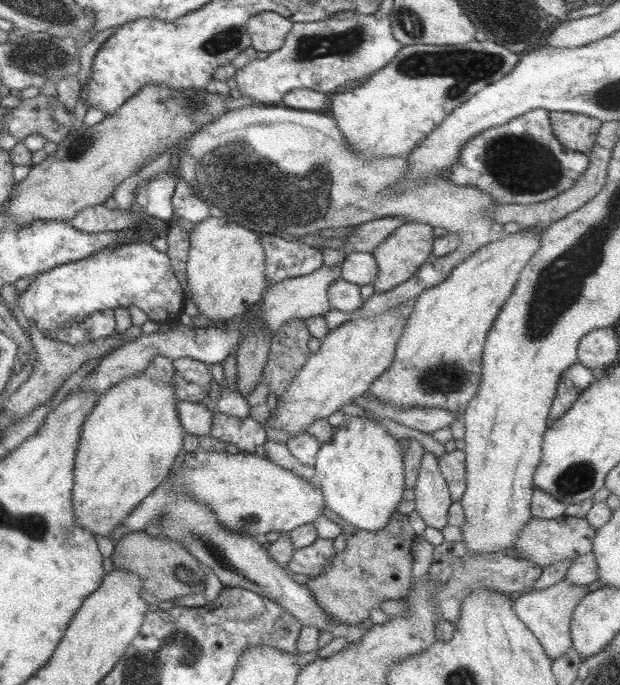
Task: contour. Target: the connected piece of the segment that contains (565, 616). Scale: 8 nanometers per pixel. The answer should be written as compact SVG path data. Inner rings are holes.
M567 579L545 588L527 590L518 594L512 602L512 610L517 619L540 642L549 659L555 659L571 647L569 624L575 605L587 594L587 587L571 585Z

